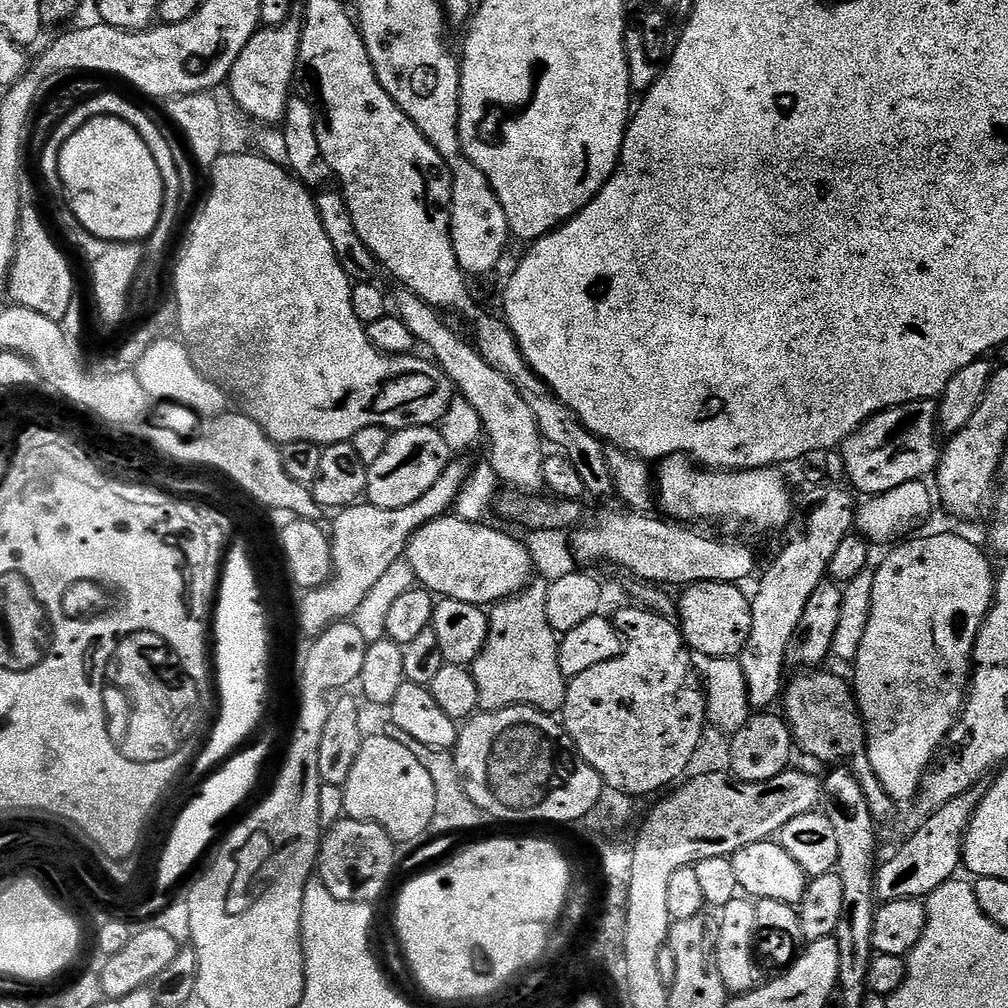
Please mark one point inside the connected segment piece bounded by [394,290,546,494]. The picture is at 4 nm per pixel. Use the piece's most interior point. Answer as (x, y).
(514, 440)

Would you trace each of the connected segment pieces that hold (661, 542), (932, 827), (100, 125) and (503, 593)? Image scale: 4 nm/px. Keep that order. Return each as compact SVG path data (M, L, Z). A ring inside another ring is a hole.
M619 507L598 513L593 524L585 523L571 533L571 551L577 565L592 566L588 564L605 560L644 580L640 582L648 586L687 586L702 580L739 585L756 568L755 554L736 540L719 540L716 536L695 532L692 529L695 527L684 522L655 520L652 514Z
M977 786L966 790L966 794L958 794L958 798L950 798L946 806L942 806L934 814L918 826L907 837L909 840L889 858L885 864L881 863L876 870L876 898L880 902L894 902L895 900L923 901L938 886L961 871L964 858L964 835L974 818L974 810L982 802L985 789Z
M103 116L86 122L86 126L64 142L58 175L62 192L68 195L66 207L92 236L119 244L134 244L144 242L148 235L151 237L155 233L164 205L164 175L147 140L140 137L129 121L116 116Z
M449 514L418 529L406 553L417 581L437 597L481 606L495 606L521 592L534 576L531 554L521 541L487 526Z

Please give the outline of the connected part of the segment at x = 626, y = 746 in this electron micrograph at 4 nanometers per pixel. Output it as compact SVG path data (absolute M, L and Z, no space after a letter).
M625 606L614 613L616 631L622 637L622 647L619 656L614 657L610 662L602 662L602 666L593 666L593 668L586 670L583 674L571 677L568 680L566 702L562 709L562 723L568 731L568 737L579 750L580 756L590 766L594 766L594 770L603 778L607 787L620 791L627 798L648 796L651 792L658 792L657 794L660 794L668 788L666 787L667 784L670 784L669 786L675 785L681 779L679 776L691 766L692 759L695 758L696 751L700 748L700 739L704 736L704 728L706 729L705 694L698 687L697 681L696 684L692 681L692 674L694 675L694 656L688 645L684 643L684 636L680 633L679 627L669 617L659 616L656 612L644 606L635 607Z

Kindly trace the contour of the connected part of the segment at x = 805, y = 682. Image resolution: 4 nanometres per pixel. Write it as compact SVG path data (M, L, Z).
M801 671L785 685L782 704L784 702L784 716L792 729L793 741L799 751L801 748L810 757L826 762L828 766L845 764L865 790L881 789L881 783L870 765L867 736L855 693L851 685L840 677L822 671Z

